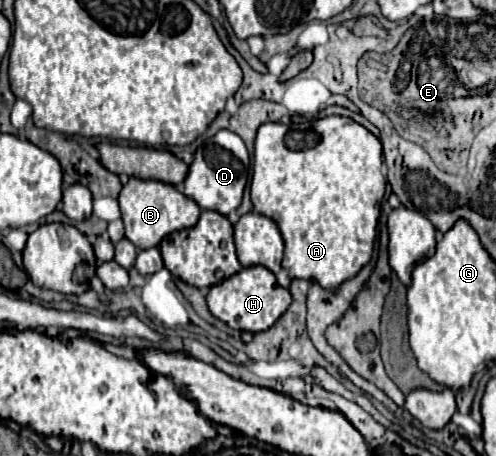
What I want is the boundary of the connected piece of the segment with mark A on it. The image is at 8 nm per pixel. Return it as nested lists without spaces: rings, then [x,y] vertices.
[[[329,116],[309,122],[309,126],[295,128],[281,122],[267,122],[259,128],[253,152],[251,202],[255,212],[271,218],[285,240],[283,268],[289,278],[313,280],[321,288],[331,290],[345,280],[359,274],[371,260],[377,236],[377,220],[381,200],[385,196],[383,148],[381,142],[361,124],[343,116]]]

